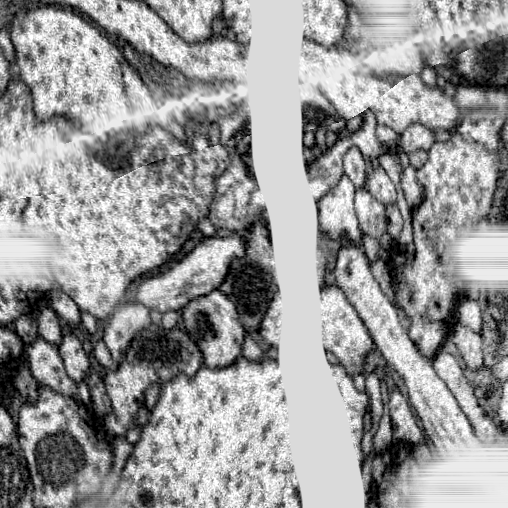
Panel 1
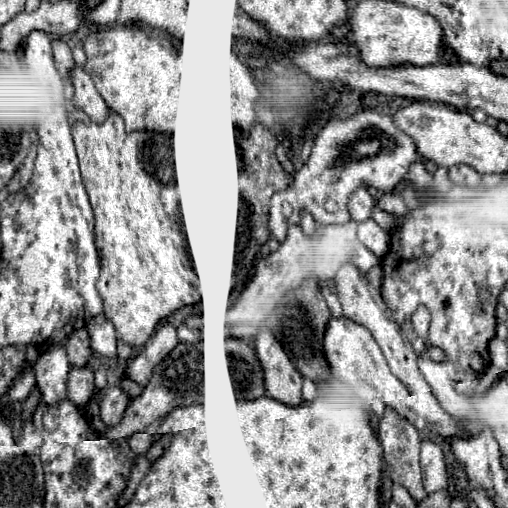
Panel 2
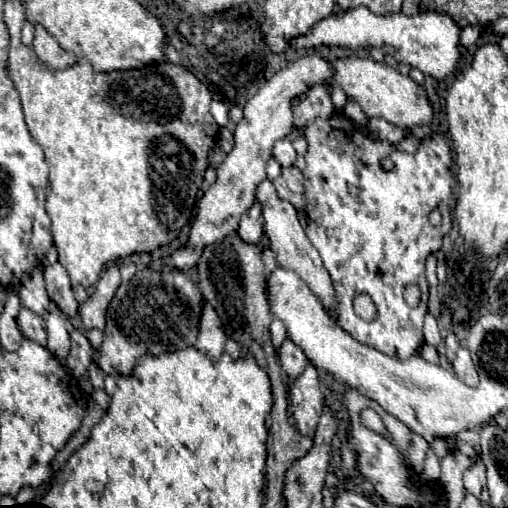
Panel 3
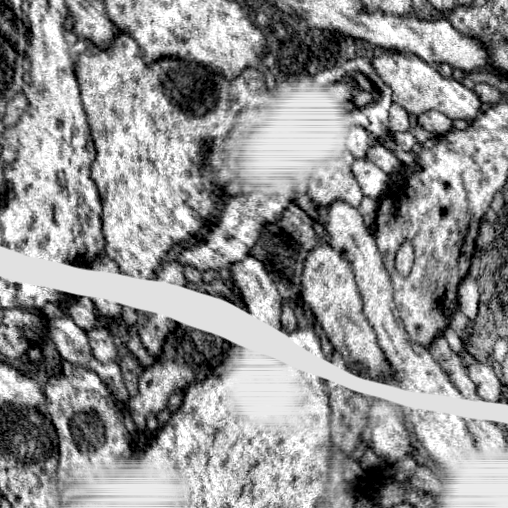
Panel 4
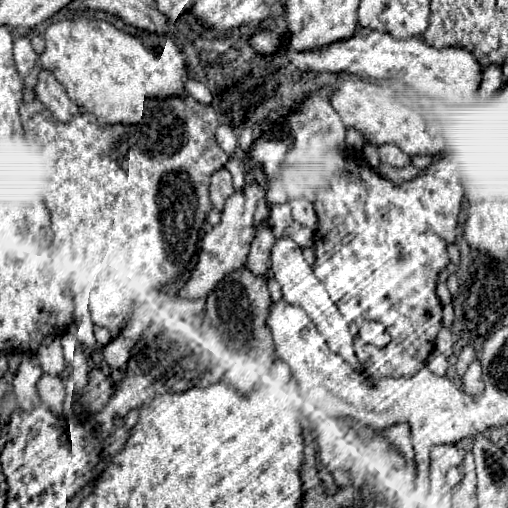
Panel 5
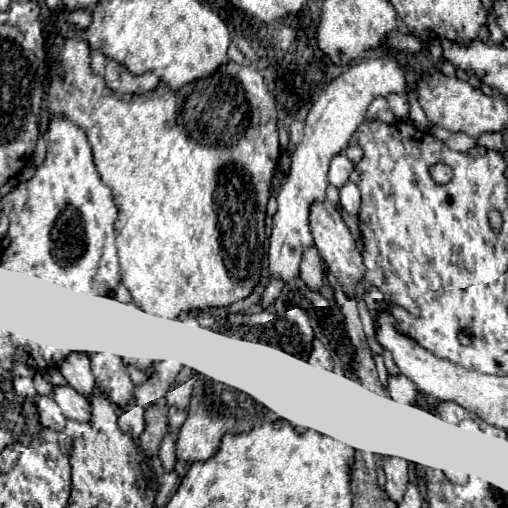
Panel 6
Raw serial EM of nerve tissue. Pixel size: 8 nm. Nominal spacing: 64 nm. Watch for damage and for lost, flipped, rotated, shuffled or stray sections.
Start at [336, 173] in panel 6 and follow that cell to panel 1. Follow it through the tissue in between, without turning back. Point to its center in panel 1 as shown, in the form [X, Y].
[354, 166]

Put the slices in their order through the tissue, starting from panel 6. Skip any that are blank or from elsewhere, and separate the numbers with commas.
6, 3, 5, 2, 4, 1

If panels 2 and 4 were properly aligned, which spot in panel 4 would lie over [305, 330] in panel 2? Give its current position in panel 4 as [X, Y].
[291, 264]

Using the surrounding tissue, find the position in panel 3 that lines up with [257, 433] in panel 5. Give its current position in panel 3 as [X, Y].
[231, 391]

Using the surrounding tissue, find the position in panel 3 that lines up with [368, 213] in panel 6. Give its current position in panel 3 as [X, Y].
[310, 195]

